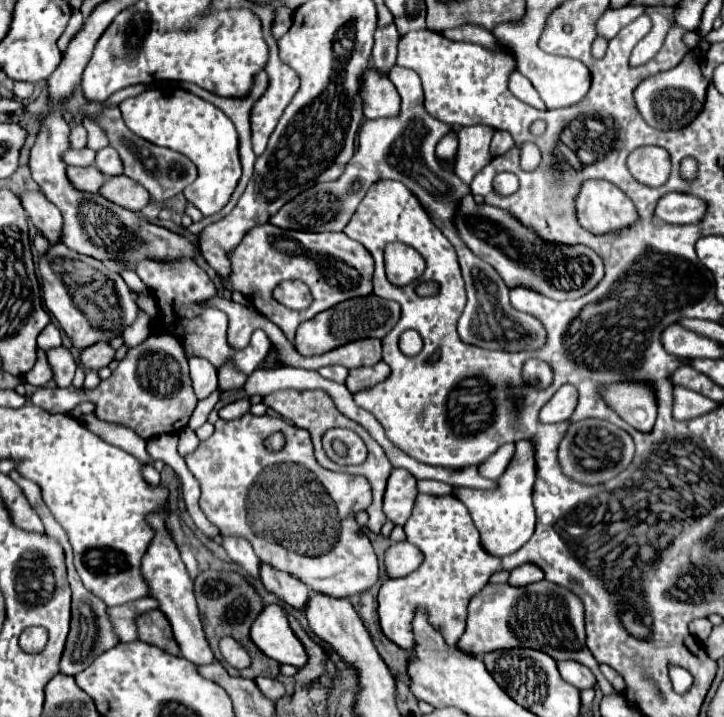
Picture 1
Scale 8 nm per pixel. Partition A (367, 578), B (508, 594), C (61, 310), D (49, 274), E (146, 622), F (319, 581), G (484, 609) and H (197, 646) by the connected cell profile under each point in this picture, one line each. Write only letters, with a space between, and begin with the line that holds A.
A F
B G
C D
E
H

